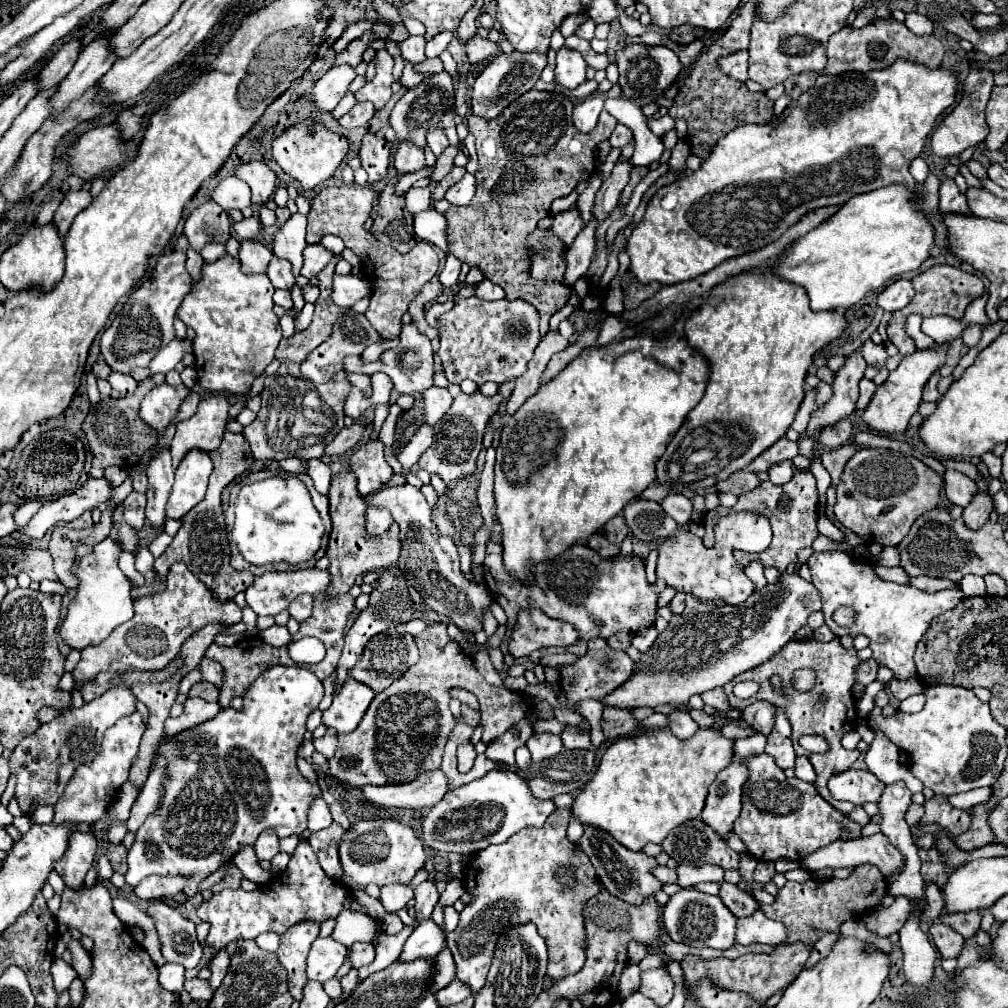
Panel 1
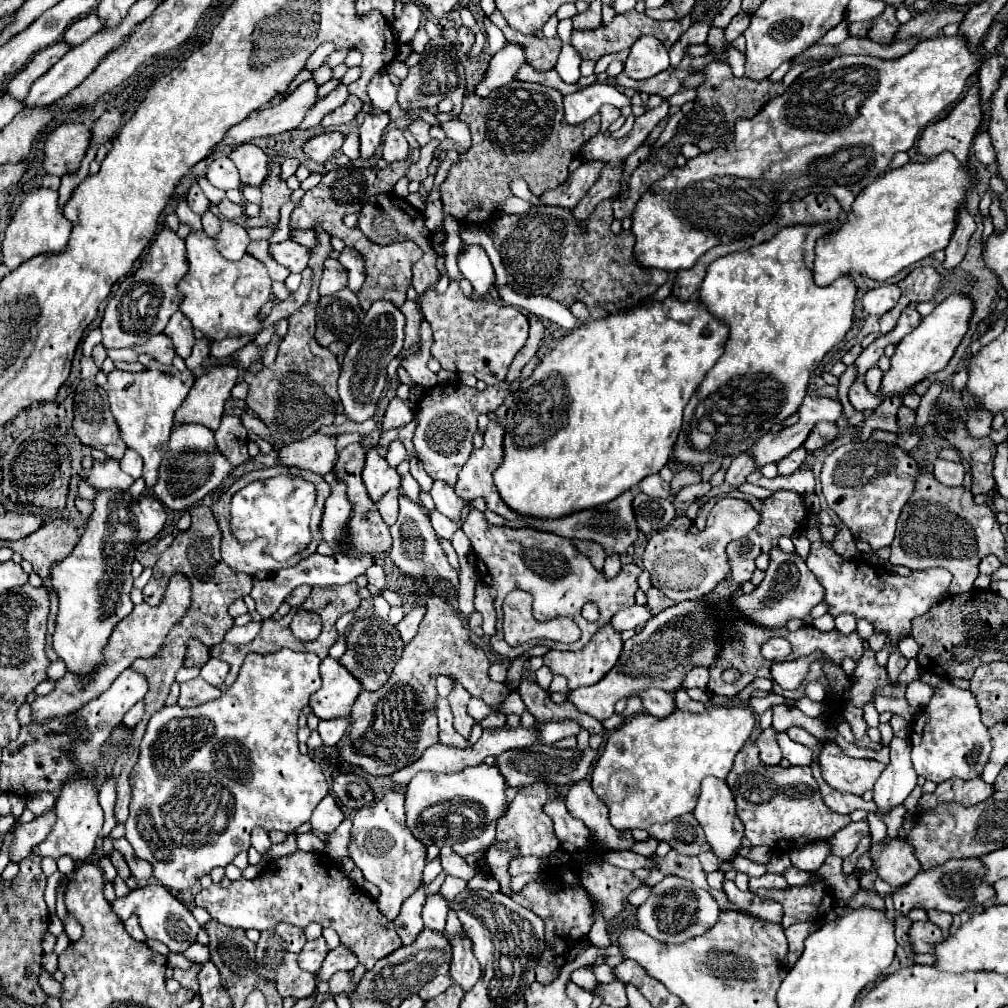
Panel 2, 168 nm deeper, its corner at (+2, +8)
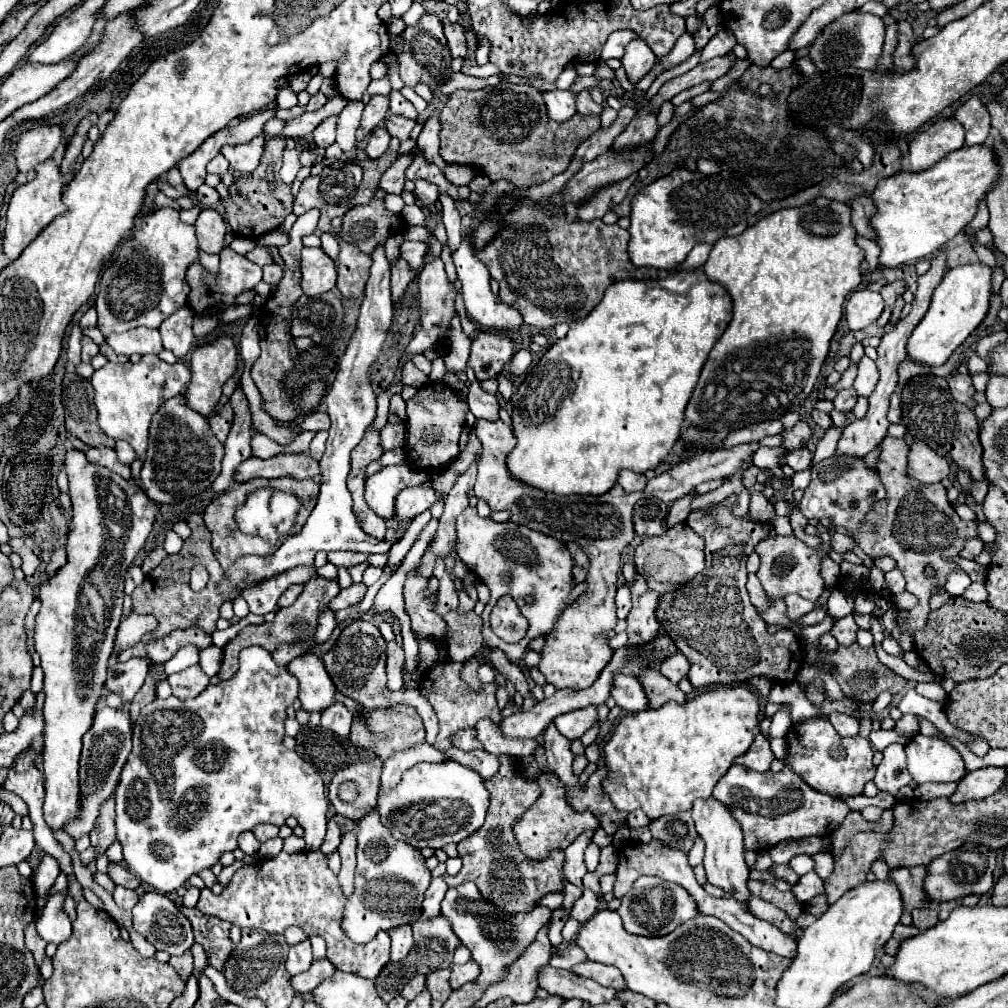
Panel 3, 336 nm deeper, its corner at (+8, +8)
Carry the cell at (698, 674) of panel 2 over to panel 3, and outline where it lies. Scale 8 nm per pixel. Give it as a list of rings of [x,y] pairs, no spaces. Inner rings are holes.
[[[673,655],[673,657],[665,659],[665,663],[661,665],[661,673],[671,683],[677,685],[683,677],[687,677],[687,673],[689,673],[689,661],[685,659],[685,655]]]

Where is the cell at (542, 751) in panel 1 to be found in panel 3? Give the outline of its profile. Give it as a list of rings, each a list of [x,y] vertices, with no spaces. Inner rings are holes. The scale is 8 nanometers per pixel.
[[[587,707],[587,709],[579,709],[579,711],[559,715],[553,723],[561,735],[565,735],[569,741],[573,741],[573,739],[581,737],[595,721],[597,721],[597,709]]]

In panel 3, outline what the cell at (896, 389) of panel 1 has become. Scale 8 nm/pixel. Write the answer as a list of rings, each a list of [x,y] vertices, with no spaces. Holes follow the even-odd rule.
[[[983,263],[975,265],[959,265],[945,273],[945,279],[939,283],[933,293],[929,311],[921,319],[921,323],[913,329],[907,341],[907,357],[913,363],[939,367],[943,365],[951,353],[973,333],[973,329],[983,321],[989,309],[991,295],[991,269]]]

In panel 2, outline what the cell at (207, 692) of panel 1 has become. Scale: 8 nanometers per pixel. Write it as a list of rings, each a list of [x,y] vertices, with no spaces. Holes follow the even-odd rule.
[[[211,657],[211,659],[203,665],[203,669],[201,669],[201,677],[203,677],[207,683],[215,685],[215,687],[221,687],[221,683],[223,683],[225,677],[227,677],[227,673],[229,673],[229,665],[227,665],[225,661],[221,661],[221,659],[215,659],[215,657]]]

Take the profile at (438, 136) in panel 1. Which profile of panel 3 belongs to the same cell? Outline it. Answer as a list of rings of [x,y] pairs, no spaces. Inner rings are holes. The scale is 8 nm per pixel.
[[[389,115],[385,119],[385,129],[391,133],[391,137],[397,137],[401,141],[409,139],[413,127],[415,127],[415,121],[407,119],[407,117],[401,117],[401,115]]]

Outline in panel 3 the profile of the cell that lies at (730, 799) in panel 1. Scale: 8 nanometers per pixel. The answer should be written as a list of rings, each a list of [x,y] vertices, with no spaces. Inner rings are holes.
[[[715,797],[693,801],[691,815],[693,815],[699,837],[705,841],[703,867],[707,871],[709,883],[713,883],[725,891],[733,891],[735,893],[733,897],[745,905],[745,901],[751,893],[747,891],[747,885],[745,885],[749,879],[749,867],[745,865],[745,859],[743,859],[745,847],[743,847],[743,835],[741,835],[739,823],[733,821],[733,817],[729,815],[729,809],[725,809],[723,803],[717,801]]]

